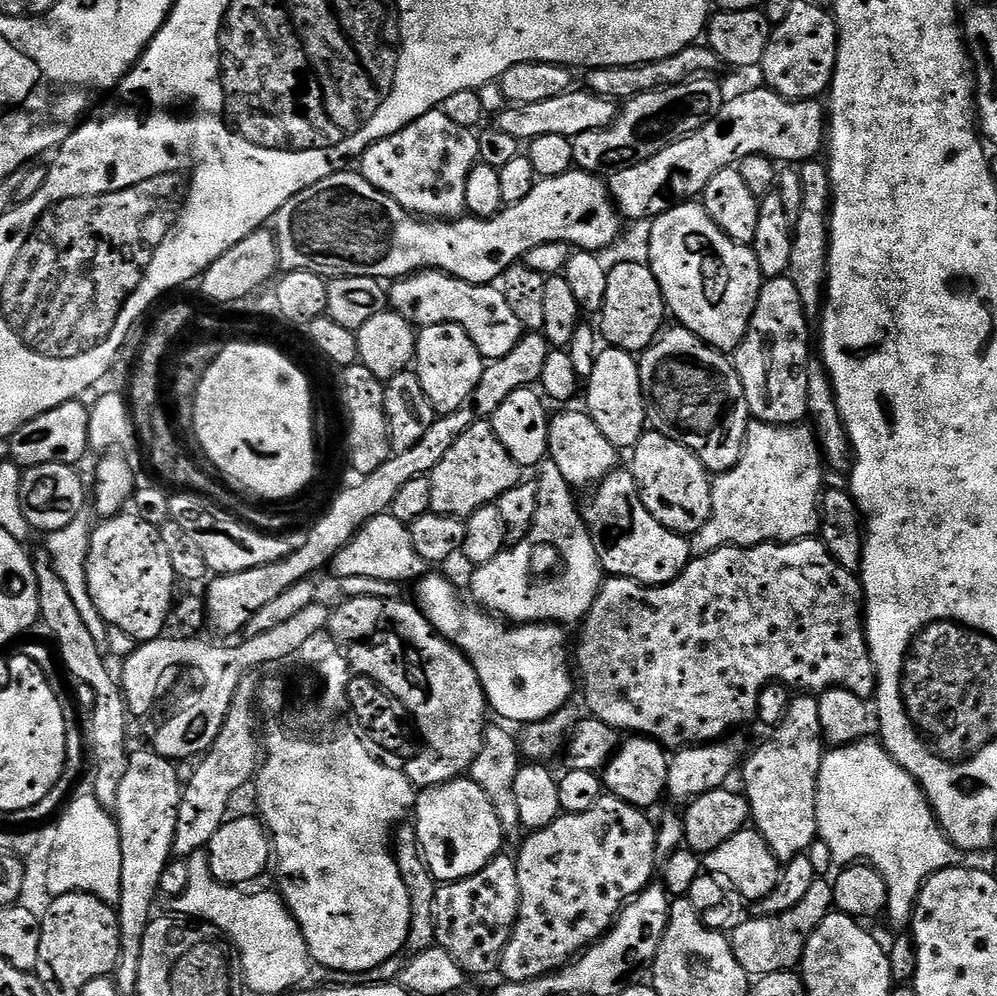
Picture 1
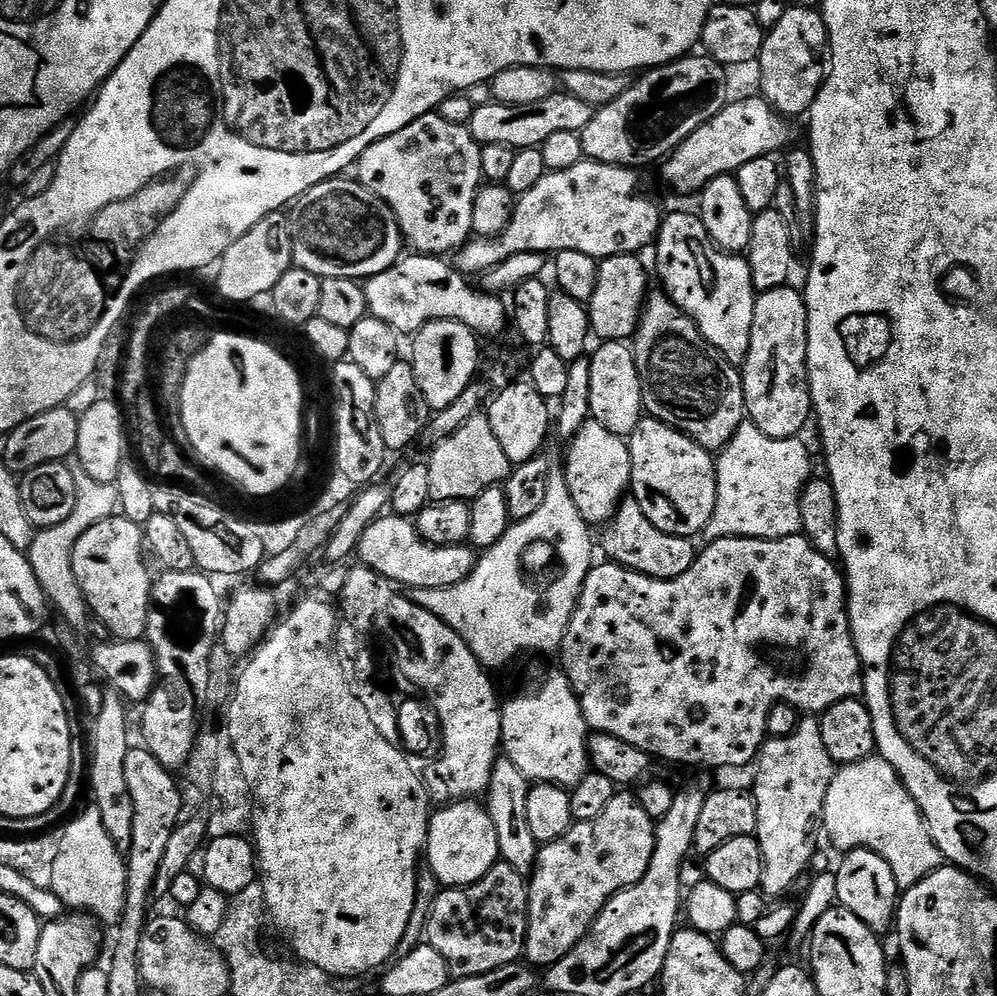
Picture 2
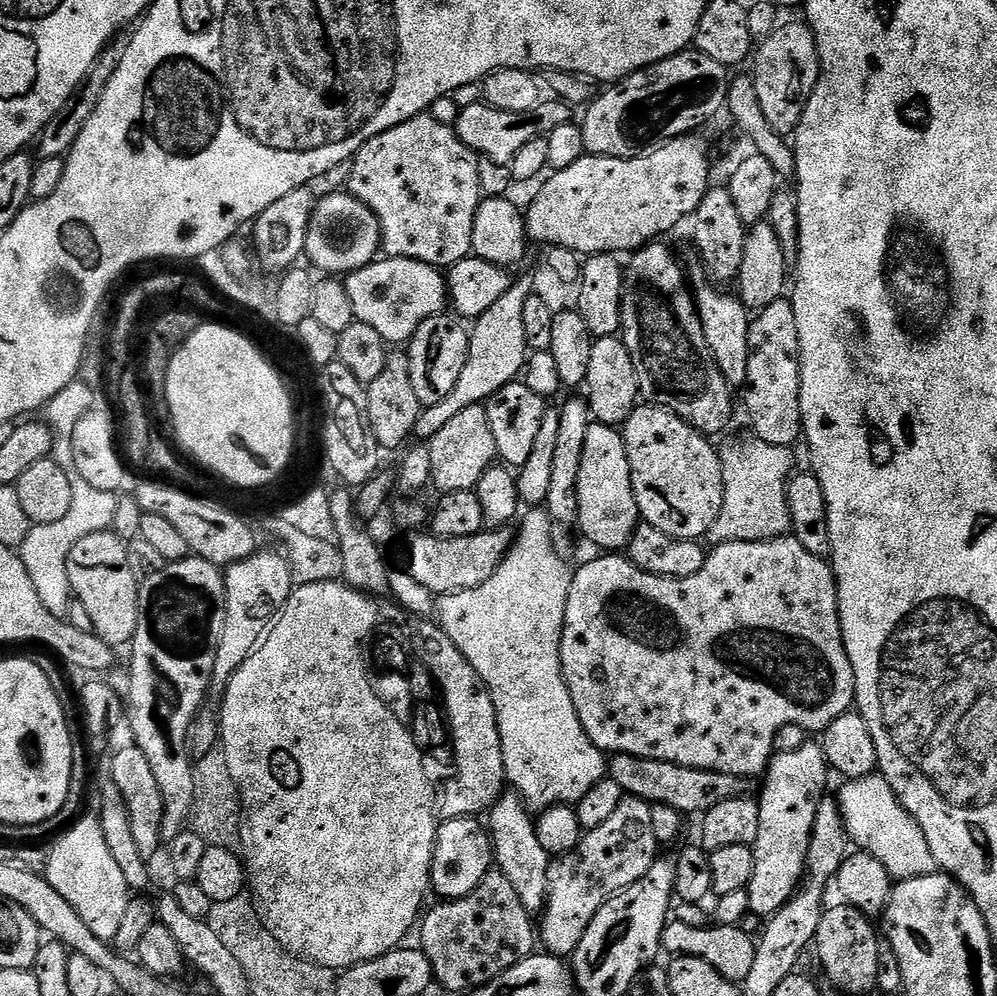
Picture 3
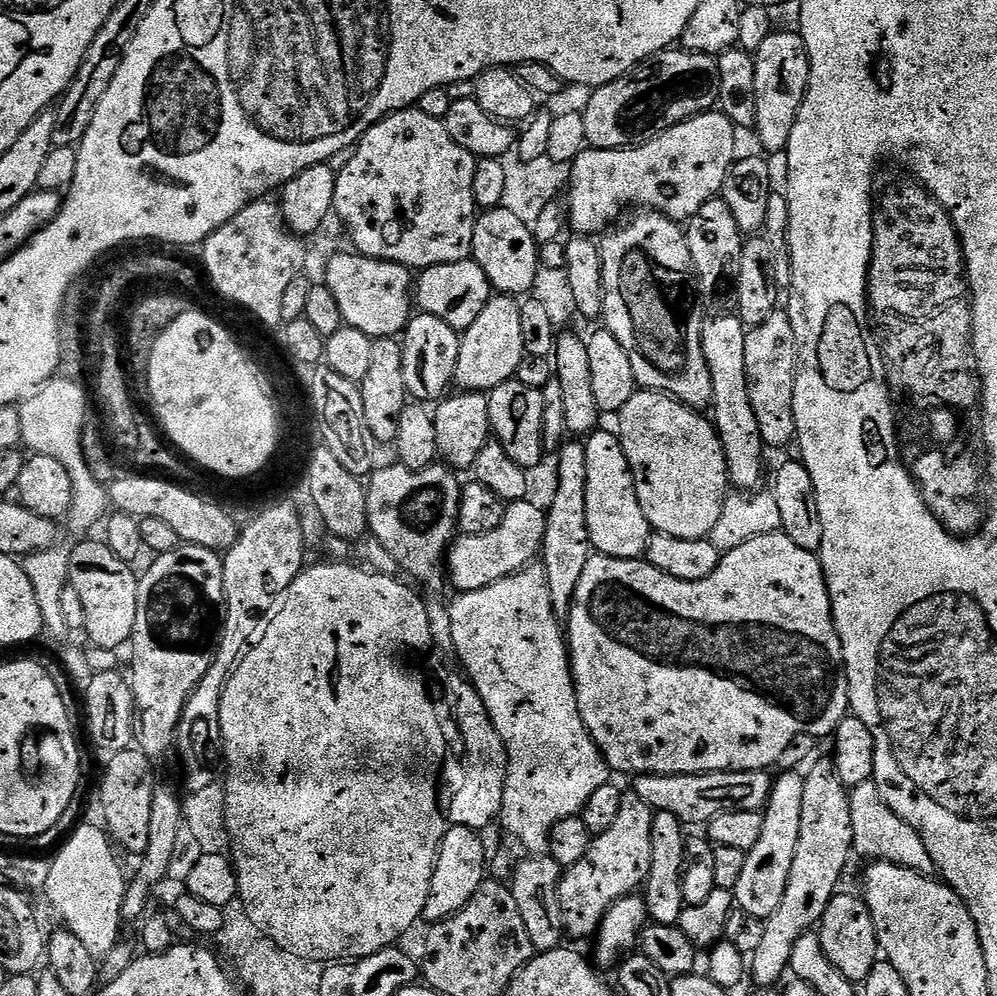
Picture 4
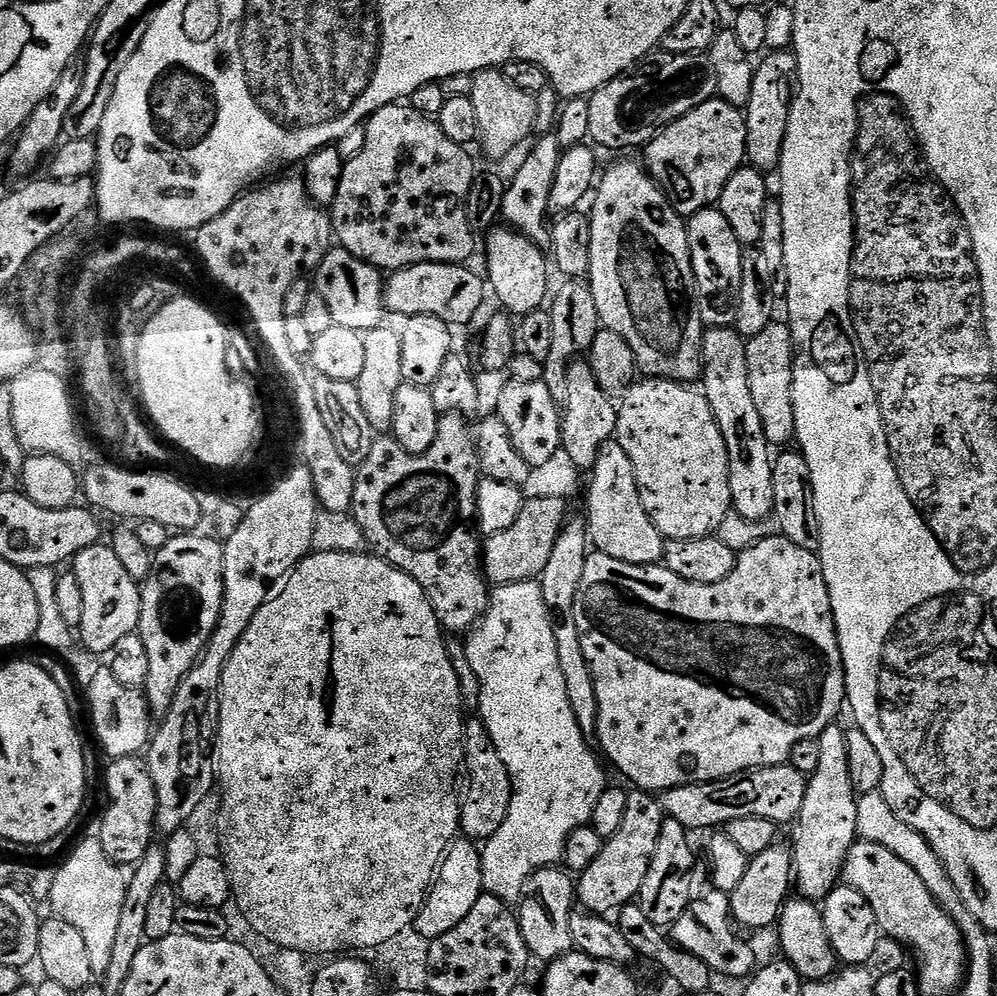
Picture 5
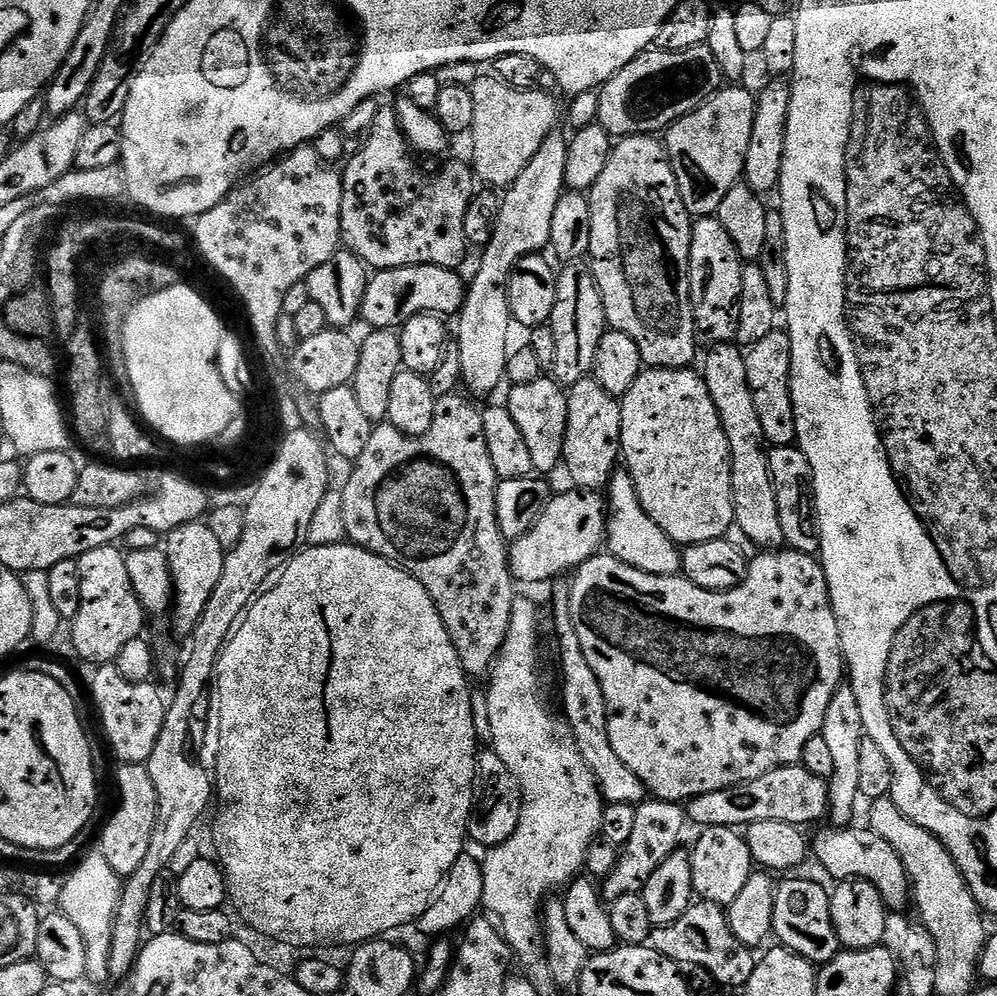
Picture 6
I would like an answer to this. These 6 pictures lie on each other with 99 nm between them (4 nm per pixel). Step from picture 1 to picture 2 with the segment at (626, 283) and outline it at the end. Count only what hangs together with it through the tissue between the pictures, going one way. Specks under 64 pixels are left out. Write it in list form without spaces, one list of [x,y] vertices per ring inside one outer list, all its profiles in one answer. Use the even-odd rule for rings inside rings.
[[[611,256],[599,261],[597,285],[593,296],[586,303],[592,332],[600,335],[601,341],[623,340],[635,337],[640,326],[640,318],[646,307],[646,297],[650,291],[650,274],[643,269],[642,262],[635,256]]]

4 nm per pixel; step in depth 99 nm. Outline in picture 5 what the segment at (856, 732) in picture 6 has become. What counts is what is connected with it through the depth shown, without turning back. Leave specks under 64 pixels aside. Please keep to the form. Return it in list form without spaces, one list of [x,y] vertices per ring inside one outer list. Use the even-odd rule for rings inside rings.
[[[839,723],[829,724],[826,730],[815,737],[818,742],[818,770],[807,777],[806,799],[802,801],[802,810],[795,821],[796,848],[792,852],[792,866],[794,869],[794,888],[803,899],[813,902],[823,902],[832,889],[841,883],[844,874],[844,859],[857,842],[858,830],[858,797],[854,786],[850,782],[850,758],[846,758],[846,731],[839,728]]]

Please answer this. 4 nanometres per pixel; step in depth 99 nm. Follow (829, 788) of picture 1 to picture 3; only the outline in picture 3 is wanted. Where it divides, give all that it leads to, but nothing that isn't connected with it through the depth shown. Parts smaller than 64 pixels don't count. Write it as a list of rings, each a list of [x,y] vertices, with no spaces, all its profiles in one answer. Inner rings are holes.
[[[879,774],[863,776],[857,780],[849,780],[838,795],[840,814],[844,819],[844,829],[848,831],[848,839],[861,852],[869,852],[892,877],[893,881],[909,880],[919,876],[931,876],[937,871],[934,854],[930,854],[930,846],[926,846],[926,838],[922,834],[922,826],[914,822],[907,810],[900,804],[900,799],[890,790],[890,786]]]

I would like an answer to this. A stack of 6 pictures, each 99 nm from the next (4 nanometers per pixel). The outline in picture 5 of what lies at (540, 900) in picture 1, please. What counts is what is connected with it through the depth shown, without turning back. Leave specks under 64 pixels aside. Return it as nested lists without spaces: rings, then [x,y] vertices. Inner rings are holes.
[[[639,790],[628,792],[626,818],[622,818],[618,834],[605,839],[598,858],[594,858],[594,862],[590,862],[590,866],[586,866],[586,870],[579,873],[575,881],[576,898],[583,911],[592,912],[595,916],[616,914],[639,897],[665,819],[659,799],[653,793]]]

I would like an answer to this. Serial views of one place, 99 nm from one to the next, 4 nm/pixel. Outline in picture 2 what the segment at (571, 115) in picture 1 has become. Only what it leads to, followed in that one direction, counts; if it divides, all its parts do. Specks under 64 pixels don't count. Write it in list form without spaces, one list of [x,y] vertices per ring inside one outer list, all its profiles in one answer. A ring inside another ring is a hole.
[[[558,90],[543,102],[533,102],[531,106],[506,106],[491,102],[473,107],[467,128],[481,146],[486,144],[508,144],[511,148],[539,148],[550,138],[550,134],[580,132],[590,122],[594,109],[586,102],[579,101],[569,92]]]

